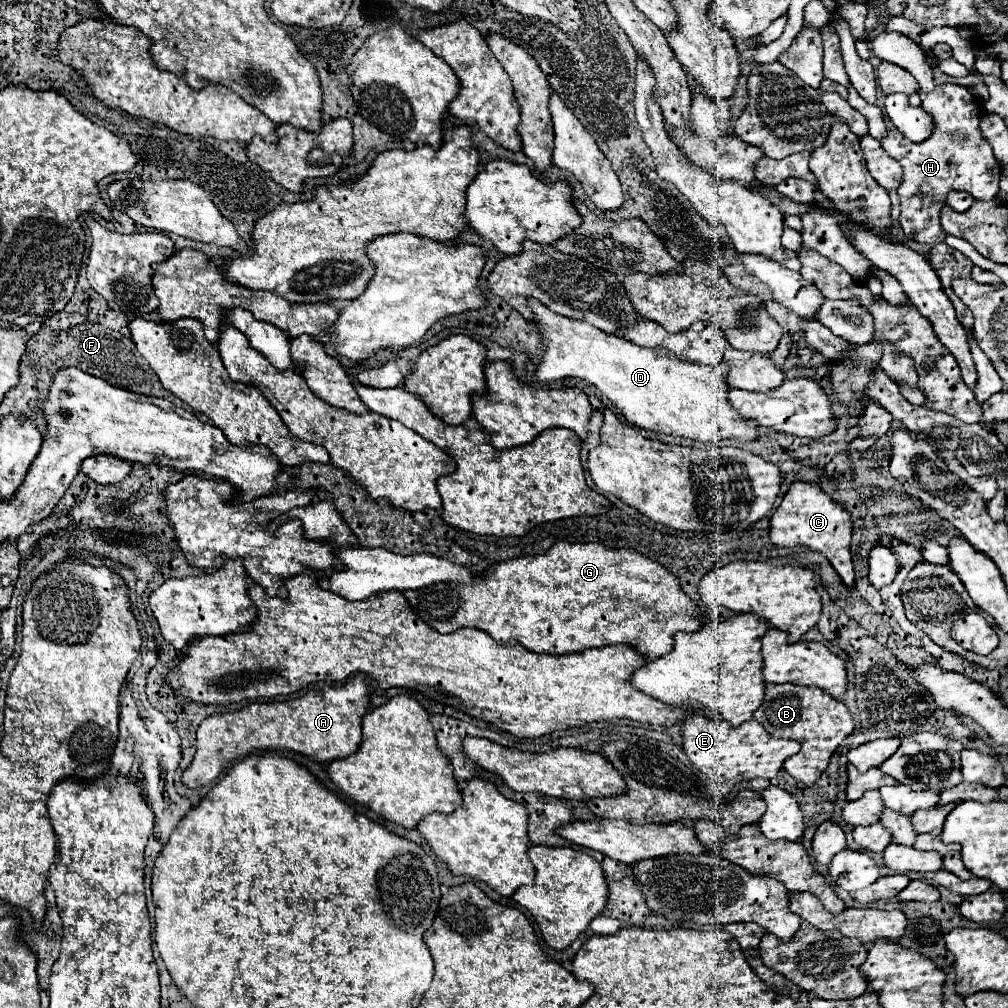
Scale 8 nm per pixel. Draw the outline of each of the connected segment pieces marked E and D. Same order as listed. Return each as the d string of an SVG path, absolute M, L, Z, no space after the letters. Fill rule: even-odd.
M690 712L682 720L682 736L682 748L688 760L712 782L716 782L722 792L730 792L730 788L742 780L774 778L782 768L782 762L800 750L796 740L772 738L768 732L764 732L762 724L756 724L754 718L734 728L724 720L712 720L708 716Z
M528 298L528 306L534 312L534 324L544 344L536 368L538 380L586 380L594 384L628 422L646 430L686 436L698 442L718 442L722 438L754 440L758 436L756 424L740 418L728 404L726 394L730 386L724 384L724 372L728 372L724 364L682 364L676 360L674 352L632 344L620 336L606 334L588 322L564 318L544 308L538 300Z

